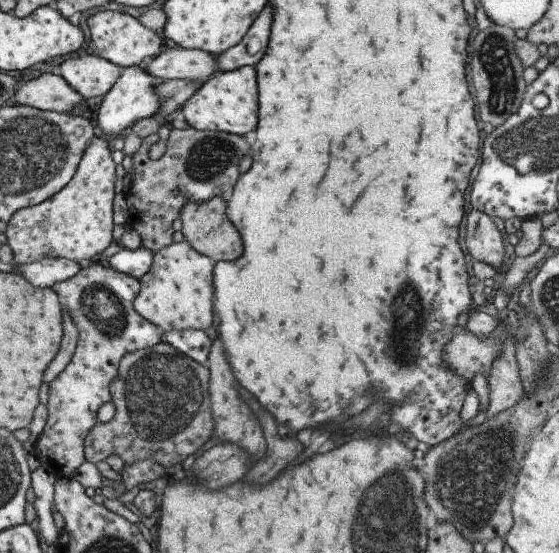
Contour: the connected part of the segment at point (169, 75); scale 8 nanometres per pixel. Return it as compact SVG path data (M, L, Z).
M174 47L143 63L142 67L161 82L169 79L206 81L218 72L218 56L201 49Z

